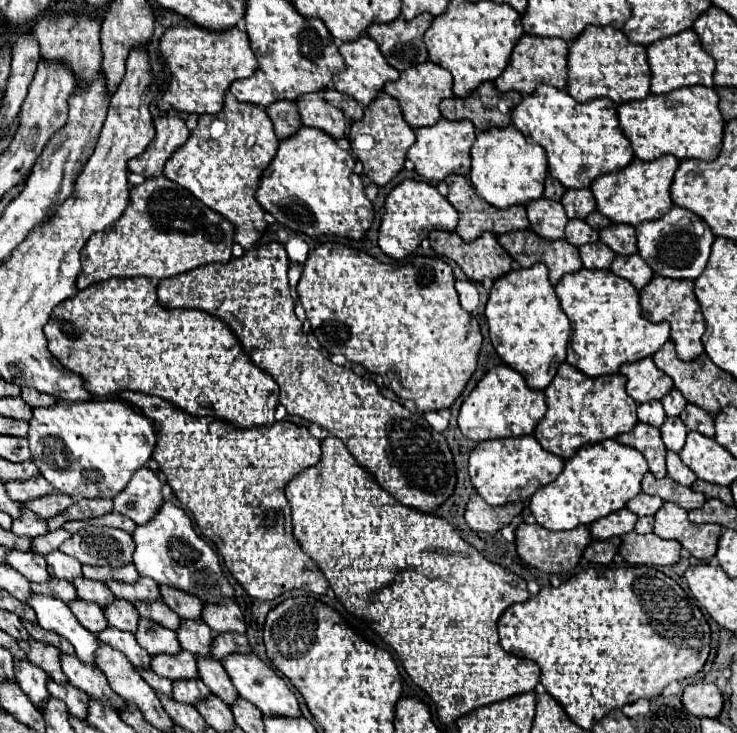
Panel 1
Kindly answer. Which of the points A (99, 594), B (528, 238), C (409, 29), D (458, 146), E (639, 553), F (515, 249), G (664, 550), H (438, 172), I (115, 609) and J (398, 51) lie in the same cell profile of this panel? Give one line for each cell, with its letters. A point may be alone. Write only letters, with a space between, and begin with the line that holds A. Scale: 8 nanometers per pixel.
A
B F
C J
D H
E G
I

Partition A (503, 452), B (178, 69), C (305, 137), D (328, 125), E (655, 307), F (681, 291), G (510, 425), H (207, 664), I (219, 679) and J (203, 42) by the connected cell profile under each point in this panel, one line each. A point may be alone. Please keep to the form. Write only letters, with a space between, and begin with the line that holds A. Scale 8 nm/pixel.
A
B J
C
D
E F
G
H I

